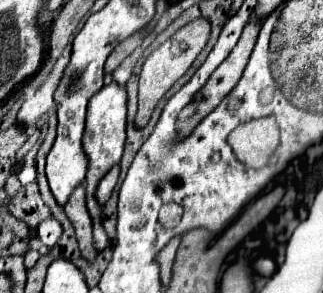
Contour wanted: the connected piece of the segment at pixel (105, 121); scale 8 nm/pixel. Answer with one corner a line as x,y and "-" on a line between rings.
116,81
110,85
104,85
88,103
88,115
86,115
86,129
84,129
84,151
88,157
88,173
86,173
86,205
88,213
94,223
94,245
98,251
102,251
108,245
108,237
102,227
102,209
96,201
94,193
100,183
100,179
116,165
120,163
122,149
126,141
126,89
120,87

